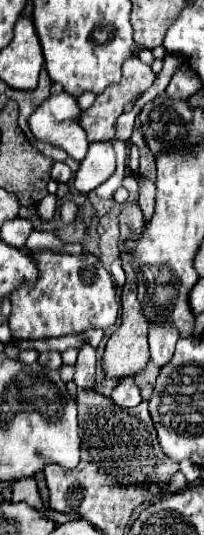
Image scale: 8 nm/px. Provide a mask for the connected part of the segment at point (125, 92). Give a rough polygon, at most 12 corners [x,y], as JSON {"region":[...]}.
{"region":[[136,55],[78,117],[90,143],[112,141],[124,105],[154,83]]}

